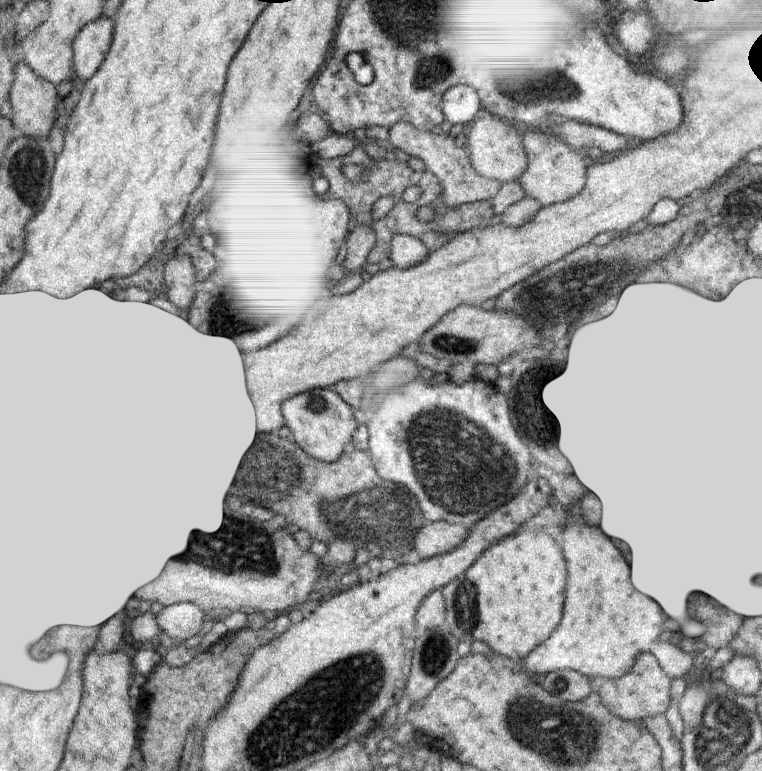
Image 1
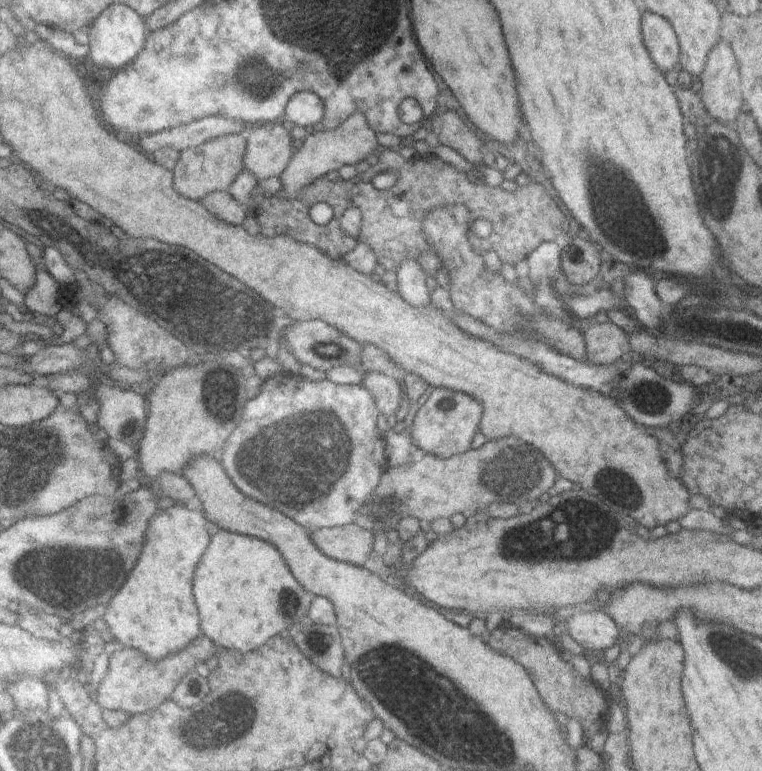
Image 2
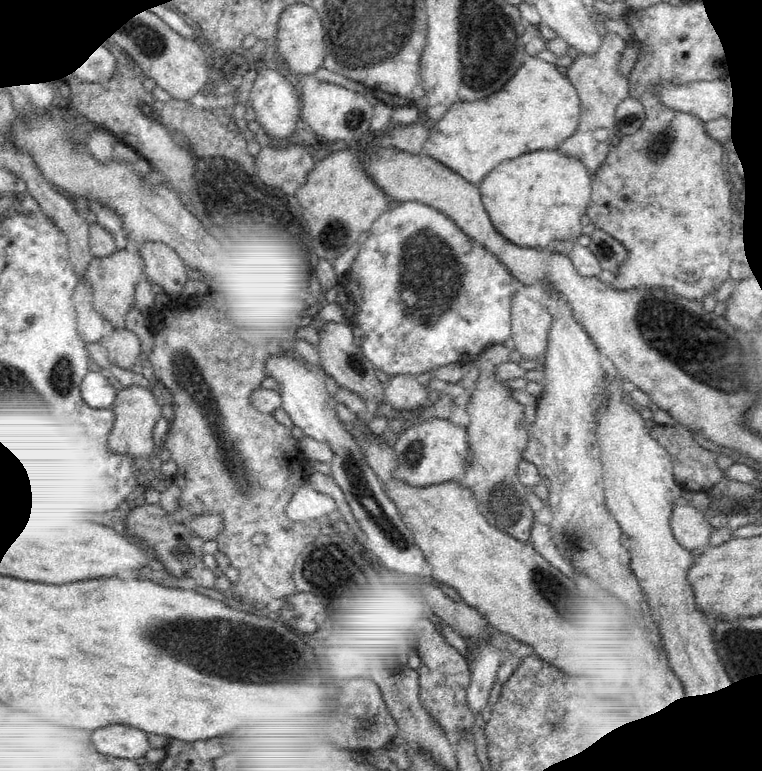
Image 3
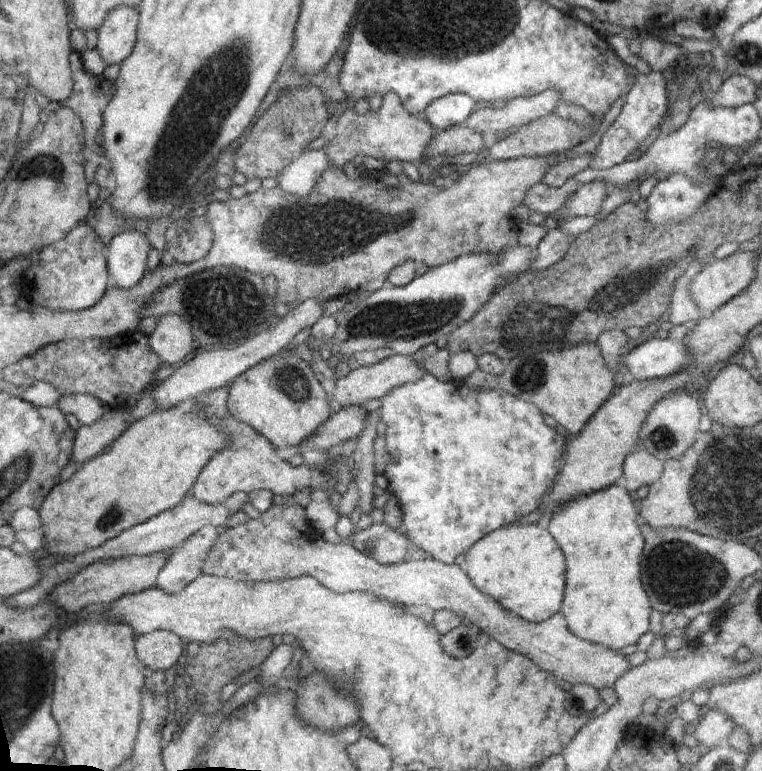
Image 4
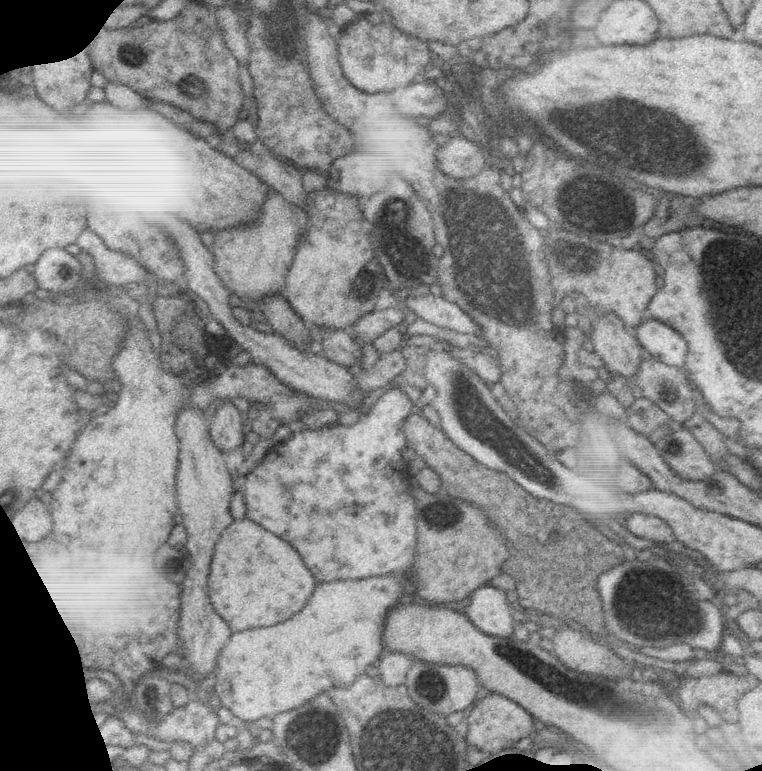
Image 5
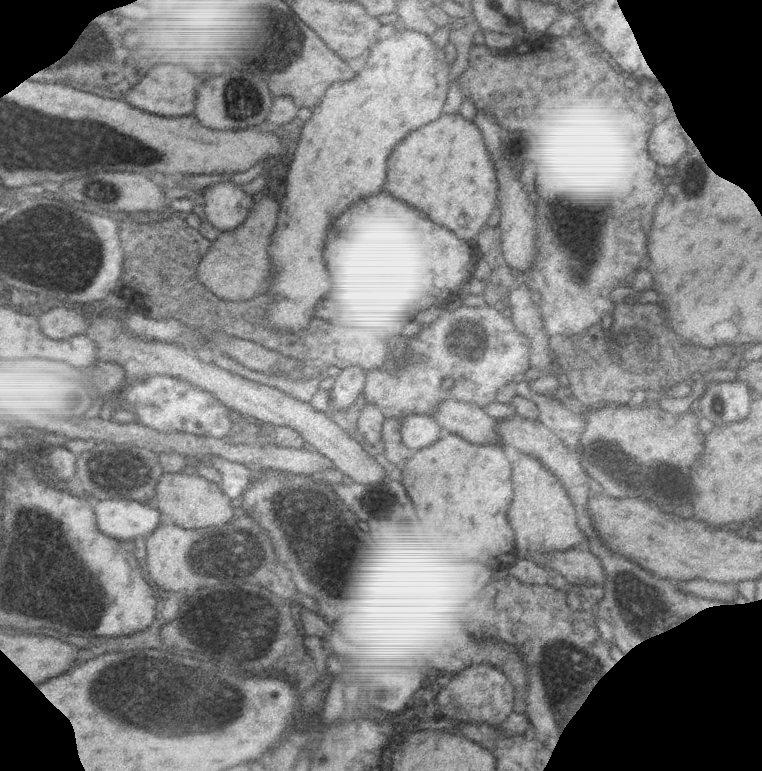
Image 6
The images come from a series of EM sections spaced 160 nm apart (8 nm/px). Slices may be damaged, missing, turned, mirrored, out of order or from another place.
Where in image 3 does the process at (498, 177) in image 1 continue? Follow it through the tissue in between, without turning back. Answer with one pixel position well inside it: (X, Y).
(123, 346)

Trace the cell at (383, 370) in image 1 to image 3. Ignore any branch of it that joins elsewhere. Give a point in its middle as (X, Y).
(404, 391)

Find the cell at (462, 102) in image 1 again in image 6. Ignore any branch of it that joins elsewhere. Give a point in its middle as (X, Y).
(122, 519)

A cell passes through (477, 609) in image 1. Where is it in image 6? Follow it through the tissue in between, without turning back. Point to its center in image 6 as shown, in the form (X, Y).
(444, 169)

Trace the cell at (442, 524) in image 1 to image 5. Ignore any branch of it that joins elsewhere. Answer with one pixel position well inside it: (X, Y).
(226, 432)

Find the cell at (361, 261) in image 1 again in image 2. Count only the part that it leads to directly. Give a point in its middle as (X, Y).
(412, 287)

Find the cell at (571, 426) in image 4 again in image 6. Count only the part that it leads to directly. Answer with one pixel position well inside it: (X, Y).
(237, 266)

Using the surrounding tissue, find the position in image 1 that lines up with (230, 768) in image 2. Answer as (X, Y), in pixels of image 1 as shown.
(531, 768)

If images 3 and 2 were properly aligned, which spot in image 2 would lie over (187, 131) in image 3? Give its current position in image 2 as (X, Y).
(83, 267)

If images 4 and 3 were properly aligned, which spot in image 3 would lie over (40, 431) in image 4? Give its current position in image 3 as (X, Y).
(516, 702)

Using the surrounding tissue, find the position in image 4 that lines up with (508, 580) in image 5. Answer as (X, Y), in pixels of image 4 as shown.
(608, 337)

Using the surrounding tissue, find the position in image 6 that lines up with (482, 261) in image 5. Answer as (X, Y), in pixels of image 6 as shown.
(321, 534)

